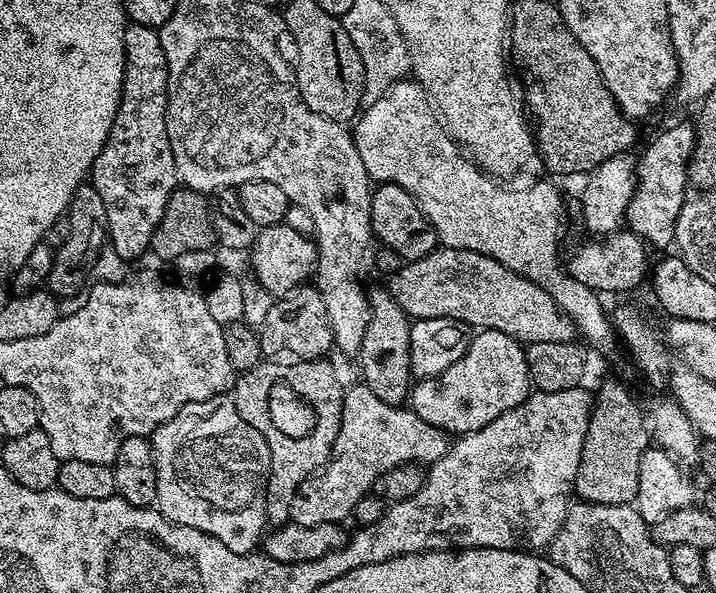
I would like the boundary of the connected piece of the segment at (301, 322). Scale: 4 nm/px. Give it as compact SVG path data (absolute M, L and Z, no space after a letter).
M301 286L286 296L273 299L258 335L261 353L268 358L279 357L276 356L279 352L289 352L292 355L289 357L296 360L319 360L334 348L326 302L322 302L322 294L314 286Z

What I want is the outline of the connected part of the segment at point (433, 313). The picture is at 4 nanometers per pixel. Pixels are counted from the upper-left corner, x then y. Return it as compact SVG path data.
M440 246L430 254L417 260L409 260L400 267L392 272L386 287L398 302L398 306L402 306L405 317L416 320L450 318L476 330L493 328L510 338L519 340L524 346L534 342L573 342L577 339L575 322L558 307L554 298L550 298L550 294L546 294L546 290L542 290L542 286L530 282L522 274L502 266L502 262L486 254Z

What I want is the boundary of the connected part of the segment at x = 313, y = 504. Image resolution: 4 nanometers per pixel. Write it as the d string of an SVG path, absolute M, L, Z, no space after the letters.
M357 382L342 396L346 415L332 447L328 463L314 476L309 476L292 501L291 523L302 526L335 524L352 516L357 502L369 495L371 486L386 470L400 464L431 466L448 453L449 437L441 428L422 422L418 414L404 406L387 404L374 394L371 386Z

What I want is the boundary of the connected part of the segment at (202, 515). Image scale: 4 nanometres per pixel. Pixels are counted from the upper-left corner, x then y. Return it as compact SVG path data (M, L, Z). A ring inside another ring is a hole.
M216 396L212 400L190 402L186 406L182 406L165 424L159 425L156 431L151 433L152 457L156 463L156 504L166 519L174 524L185 524L194 530L202 530L206 534L218 538L227 548L235 552L246 553L253 551L257 547L258 541L265 531L264 524L266 525L268 472L272 469L272 463L270 462L270 454L272 452L268 449L268 437L264 435L259 427L255 428L254 425L255 423L242 419L239 407L235 403L232 405L228 398Z

